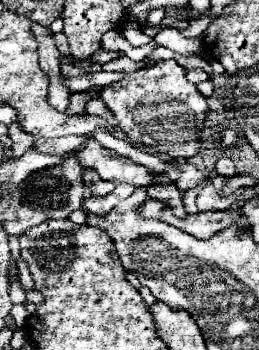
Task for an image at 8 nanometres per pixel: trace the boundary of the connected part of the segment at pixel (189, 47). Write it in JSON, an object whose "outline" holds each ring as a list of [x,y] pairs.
{"outline":[[[162,28],[160,34],[154,38],[160,46],[166,46],[170,50],[176,50],[180,54],[186,54],[186,56],[192,56],[194,52],[202,50],[202,38],[194,38],[194,40],[188,40],[180,34],[178,28]]]}

